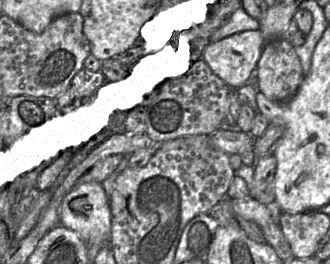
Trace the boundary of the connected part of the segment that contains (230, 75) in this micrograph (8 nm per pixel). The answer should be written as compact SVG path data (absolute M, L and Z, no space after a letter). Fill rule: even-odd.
M259 29L245 30L220 40L207 42L203 49L203 54L208 60L212 70L233 90L237 90L252 80L252 72L257 66L266 41Z

